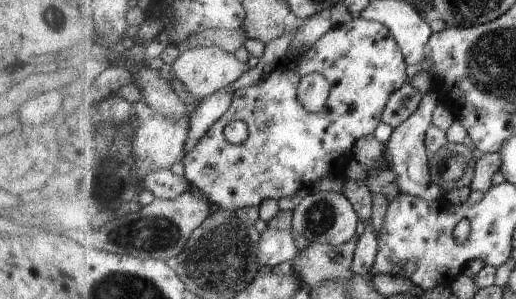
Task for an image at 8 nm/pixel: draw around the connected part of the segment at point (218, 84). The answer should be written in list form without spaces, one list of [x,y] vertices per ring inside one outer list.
[[[217,46],[193,48],[183,52],[172,63],[172,76],[177,77],[195,99],[202,99],[224,87],[232,86],[245,72],[250,70],[247,62],[237,60],[234,54]]]

